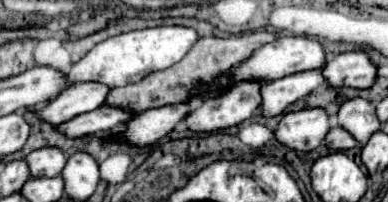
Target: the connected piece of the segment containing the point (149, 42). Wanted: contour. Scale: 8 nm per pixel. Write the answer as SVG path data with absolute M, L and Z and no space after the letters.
M151 27L121 33L95 45L79 63L69 69L67 77L71 83L99 81L109 87L123 87L127 83L137 83L155 71L175 65L191 51L195 41L199 41L199 33L193 27Z

